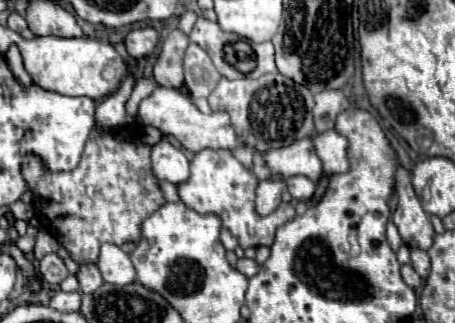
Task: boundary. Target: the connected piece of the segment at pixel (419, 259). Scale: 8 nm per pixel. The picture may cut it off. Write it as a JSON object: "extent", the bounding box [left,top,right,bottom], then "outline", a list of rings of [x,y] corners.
{"extent":[412,250,430,278],"outline":[[[412,250],[412,268],[422,276],[426,278],[428,272],[430,272],[430,258],[424,250]]]}

